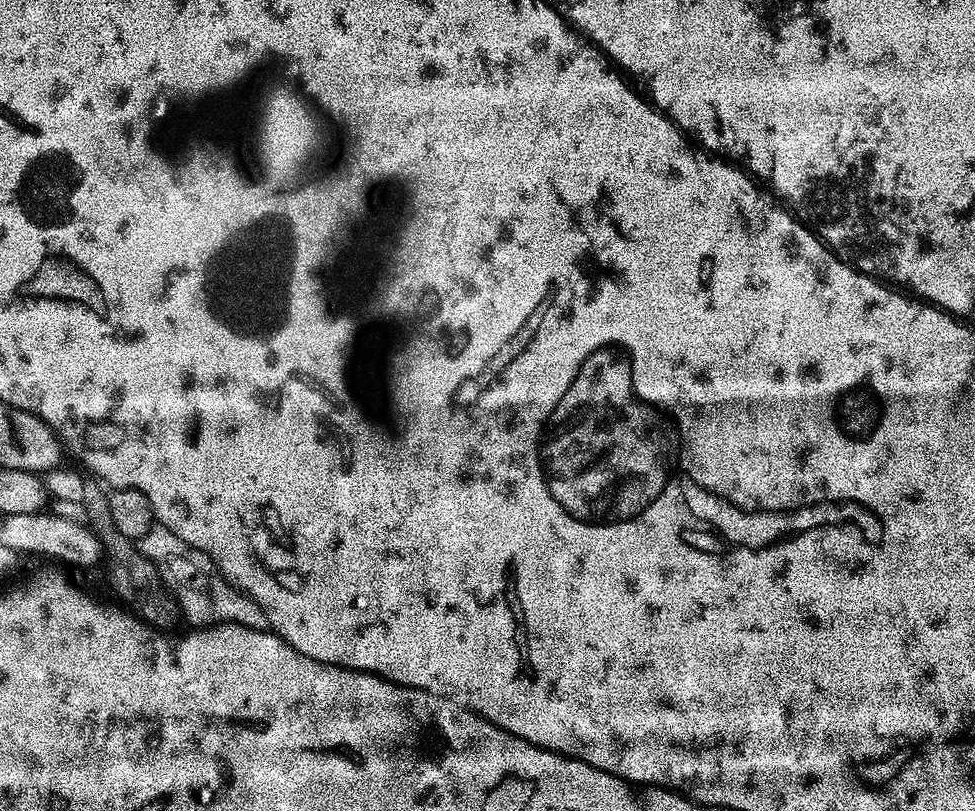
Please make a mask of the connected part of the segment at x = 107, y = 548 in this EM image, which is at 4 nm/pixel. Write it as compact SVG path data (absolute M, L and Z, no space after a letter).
M95 478L86 479L86 498L83 505L86 510L86 523L100 543L102 564L103 567L108 567L108 584L116 591L115 599L123 607L135 612L140 619L151 624L153 628L175 629L172 627L182 620L180 607L177 606L168 587L162 582L154 562L150 562L150 558L146 558L146 554L140 552L139 543L126 538L126 534L118 530L114 522L114 514L110 510L108 492L102 487L101 481Z

